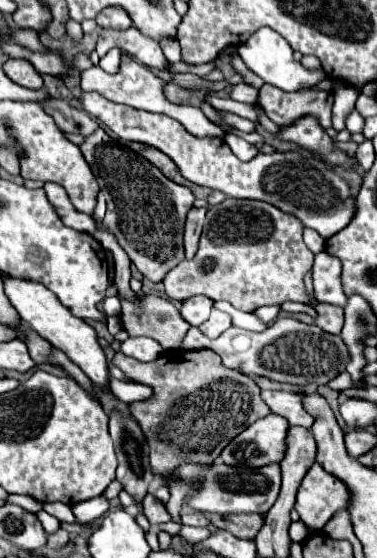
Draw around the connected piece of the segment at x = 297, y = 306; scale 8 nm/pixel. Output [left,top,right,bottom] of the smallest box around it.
[280,301,317,318]

